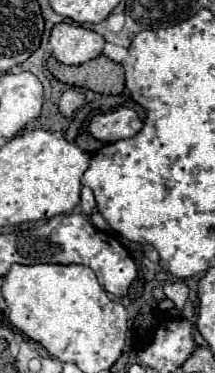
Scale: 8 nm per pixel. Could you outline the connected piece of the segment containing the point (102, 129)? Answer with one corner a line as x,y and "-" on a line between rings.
119,107
113,109
109,113
101,113
97,117
93,117
93,121
89,123
89,133
95,139
101,141
119,141
119,139
129,139
133,135
137,135
137,131
141,131
143,121
139,119
139,115
129,107

